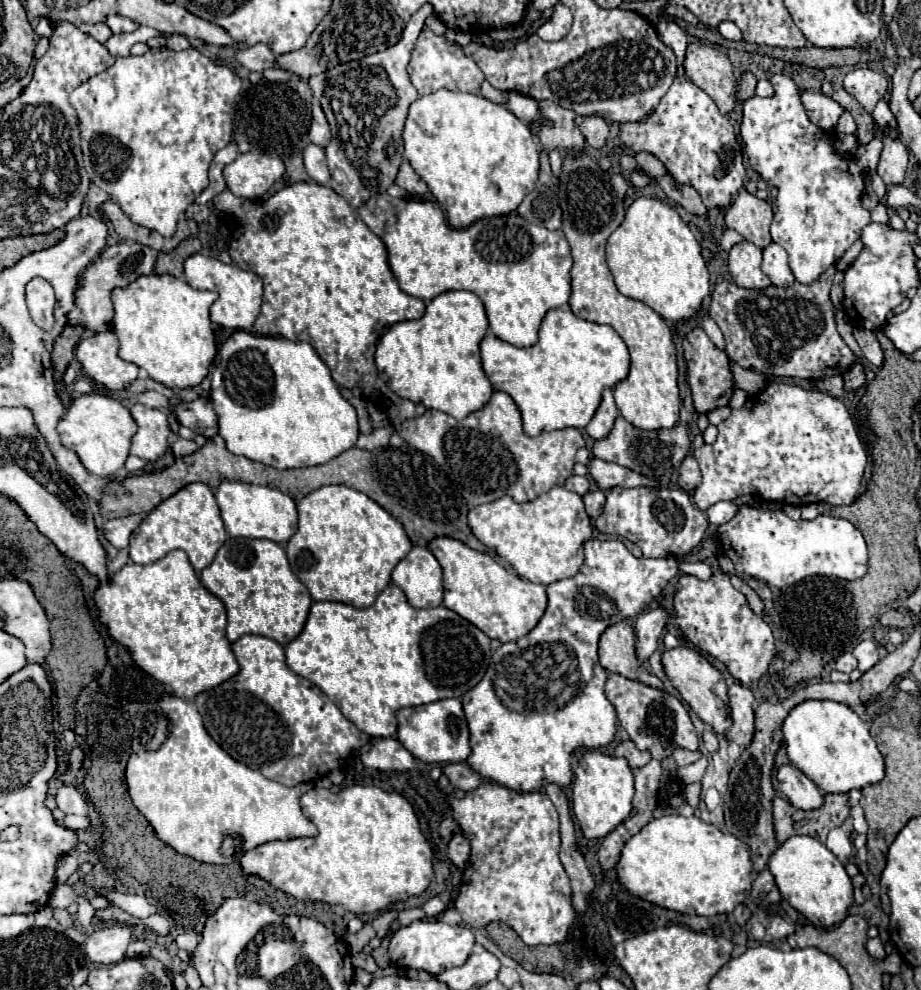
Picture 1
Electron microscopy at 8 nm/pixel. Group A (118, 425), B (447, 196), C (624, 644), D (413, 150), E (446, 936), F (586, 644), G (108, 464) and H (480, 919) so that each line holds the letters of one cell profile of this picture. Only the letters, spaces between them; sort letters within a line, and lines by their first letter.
A G
B D
C
E
F
H

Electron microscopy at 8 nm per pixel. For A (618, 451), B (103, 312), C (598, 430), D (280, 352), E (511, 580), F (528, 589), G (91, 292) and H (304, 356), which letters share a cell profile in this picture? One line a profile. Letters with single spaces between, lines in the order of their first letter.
A
B G
C
D H
E F

